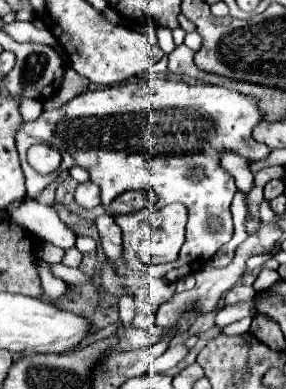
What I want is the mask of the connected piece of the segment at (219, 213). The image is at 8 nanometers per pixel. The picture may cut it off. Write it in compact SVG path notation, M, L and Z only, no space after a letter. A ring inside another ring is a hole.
M148 79L144 83L124 83L86 91L60 109L44 111L36 121L22 125L16 135L16 145L20 149L18 153L30 199L36 199L48 187L50 177L38 177L26 161L26 151L30 145L46 141L60 151L64 147L74 163L90 173L90 179L102 189L102 197L114 199L124 191L146 193L154 189L154 207L162 207L162 203L184 203L188 207L186 243L180 249L180 257L172 263L172 269L186 265L198 269L234 235L230 203L236 195L236 183L220 165L220 155L222 151L236 151L246 161L266 159L268 147L252 137L252 129L260 121L262 111L252 95L218 85ZM194 169L202 169L204 179L192 181L190 171ZM212 215L222 221L218 233L210 233L206 227Z

